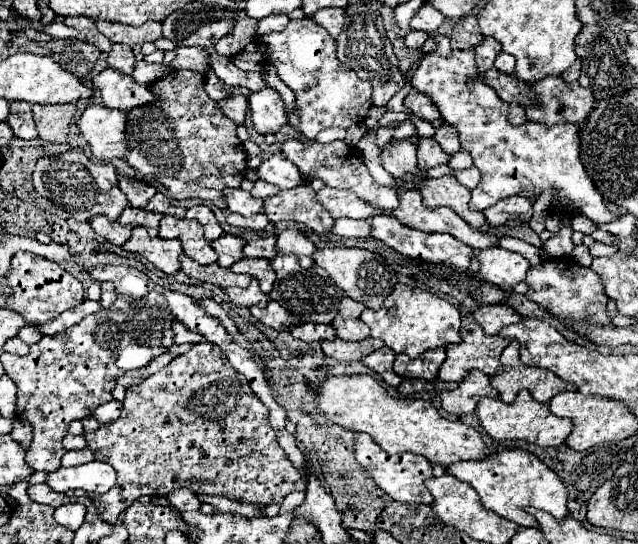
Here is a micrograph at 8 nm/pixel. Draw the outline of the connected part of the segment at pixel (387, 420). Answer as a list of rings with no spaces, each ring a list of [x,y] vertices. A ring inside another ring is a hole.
[[[340,375],[326,379],[318,389],[318,409],[328,421],[344,429],[368,433],[390,455],[410,451],[442,467],[470,459],[486,459],[486,443],[476,429],[462,421],[444,419],[430,401],[390,397],[372,375]]]

